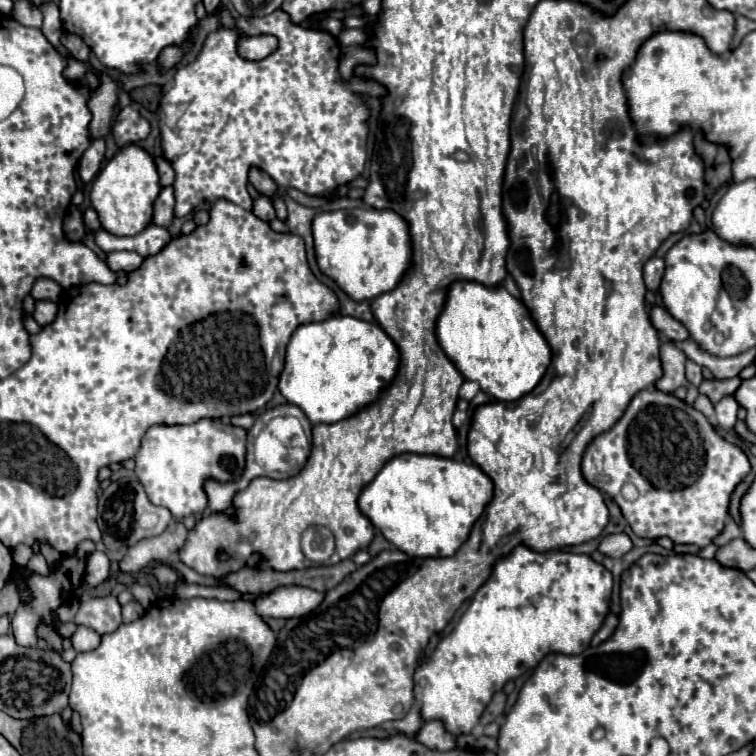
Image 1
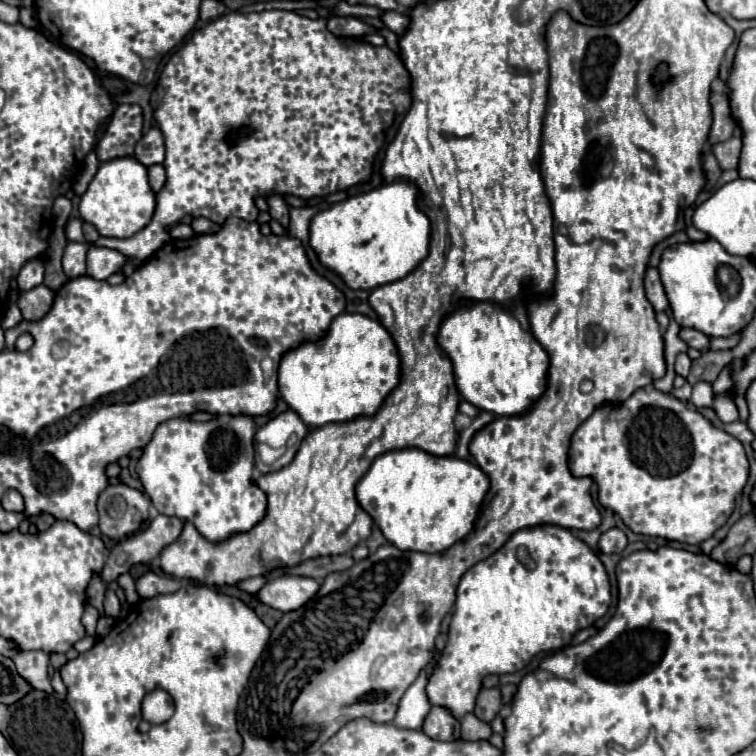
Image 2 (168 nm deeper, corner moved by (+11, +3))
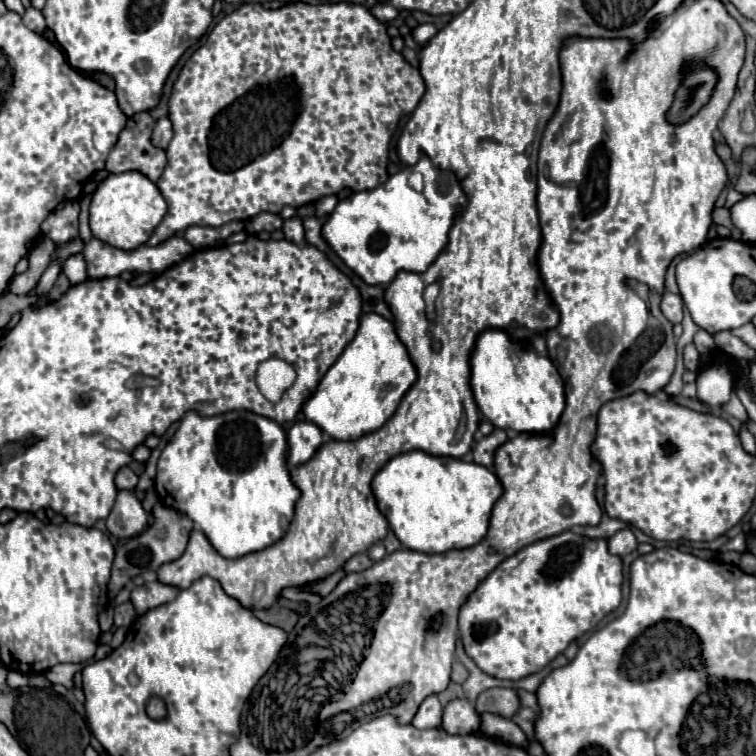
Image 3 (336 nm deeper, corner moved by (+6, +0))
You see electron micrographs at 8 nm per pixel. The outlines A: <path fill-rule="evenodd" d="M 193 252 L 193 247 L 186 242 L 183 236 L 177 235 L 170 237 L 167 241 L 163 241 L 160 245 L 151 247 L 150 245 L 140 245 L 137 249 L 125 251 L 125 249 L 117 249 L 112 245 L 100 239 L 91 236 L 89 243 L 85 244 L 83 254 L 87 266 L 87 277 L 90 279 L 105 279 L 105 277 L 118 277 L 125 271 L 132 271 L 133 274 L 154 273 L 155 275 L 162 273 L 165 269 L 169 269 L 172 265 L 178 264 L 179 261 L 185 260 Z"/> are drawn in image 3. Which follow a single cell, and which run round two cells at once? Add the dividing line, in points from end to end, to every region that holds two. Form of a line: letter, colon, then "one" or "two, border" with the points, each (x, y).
A: one

